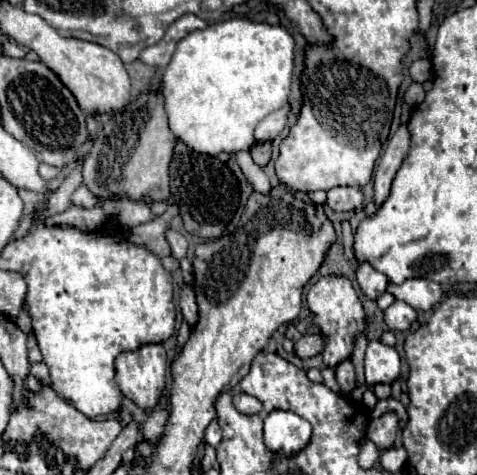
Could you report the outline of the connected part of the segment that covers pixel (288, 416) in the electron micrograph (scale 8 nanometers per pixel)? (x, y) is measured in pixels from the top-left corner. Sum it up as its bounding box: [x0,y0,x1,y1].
[264,411,312,457]

